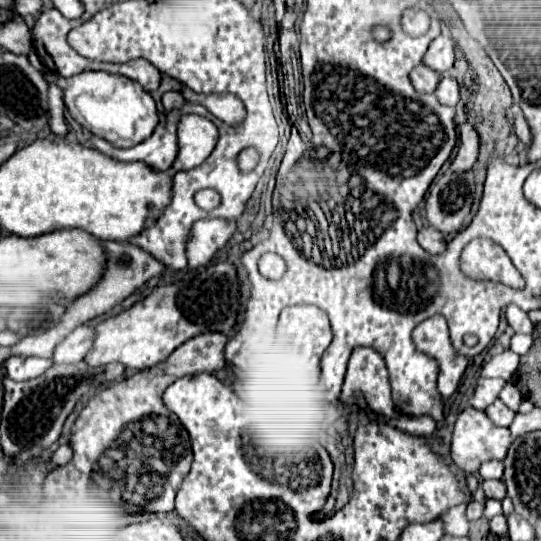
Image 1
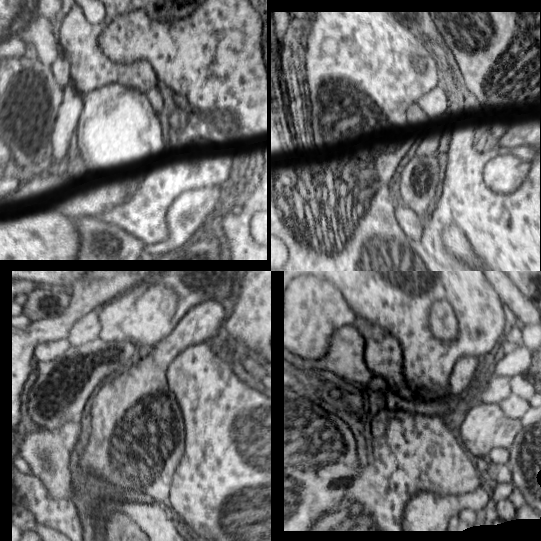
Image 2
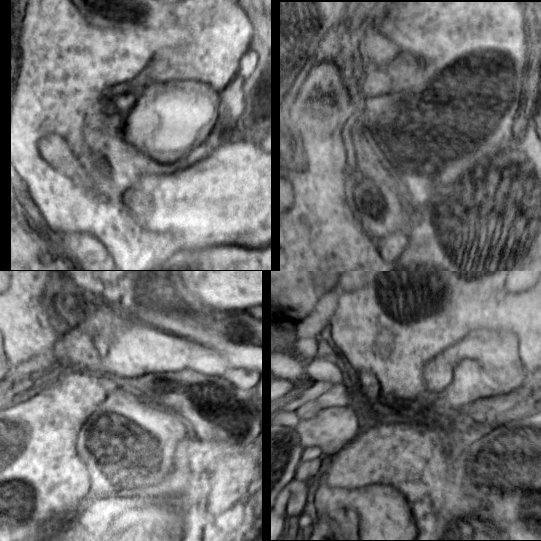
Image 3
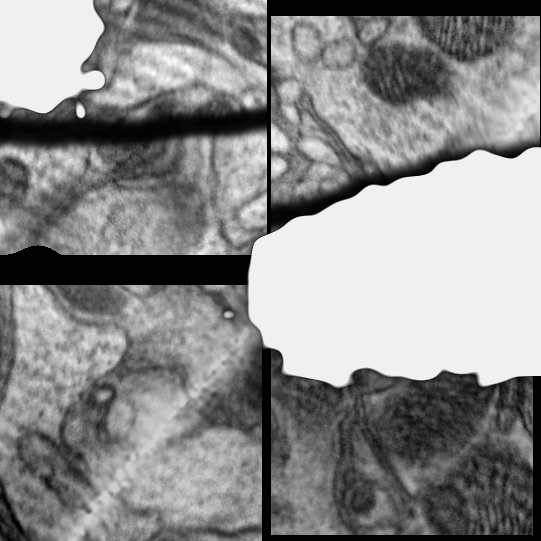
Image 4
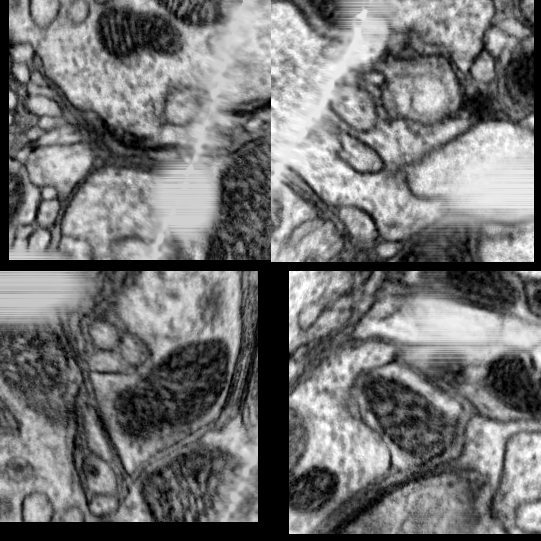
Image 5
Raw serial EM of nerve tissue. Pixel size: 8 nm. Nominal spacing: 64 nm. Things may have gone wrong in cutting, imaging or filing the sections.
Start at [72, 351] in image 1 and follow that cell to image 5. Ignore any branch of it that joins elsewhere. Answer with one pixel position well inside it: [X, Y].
[518, 332]

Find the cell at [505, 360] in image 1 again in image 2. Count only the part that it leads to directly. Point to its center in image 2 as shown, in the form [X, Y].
[515, 364]

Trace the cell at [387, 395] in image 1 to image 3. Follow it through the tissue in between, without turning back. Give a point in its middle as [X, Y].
[439, 373]

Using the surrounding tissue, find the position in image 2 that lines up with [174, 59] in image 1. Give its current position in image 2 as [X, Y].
[177, 70]

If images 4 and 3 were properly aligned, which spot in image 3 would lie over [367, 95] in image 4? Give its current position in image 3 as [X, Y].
[380, 316]

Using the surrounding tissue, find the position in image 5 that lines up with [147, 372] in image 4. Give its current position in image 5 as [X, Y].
[415, 60]

